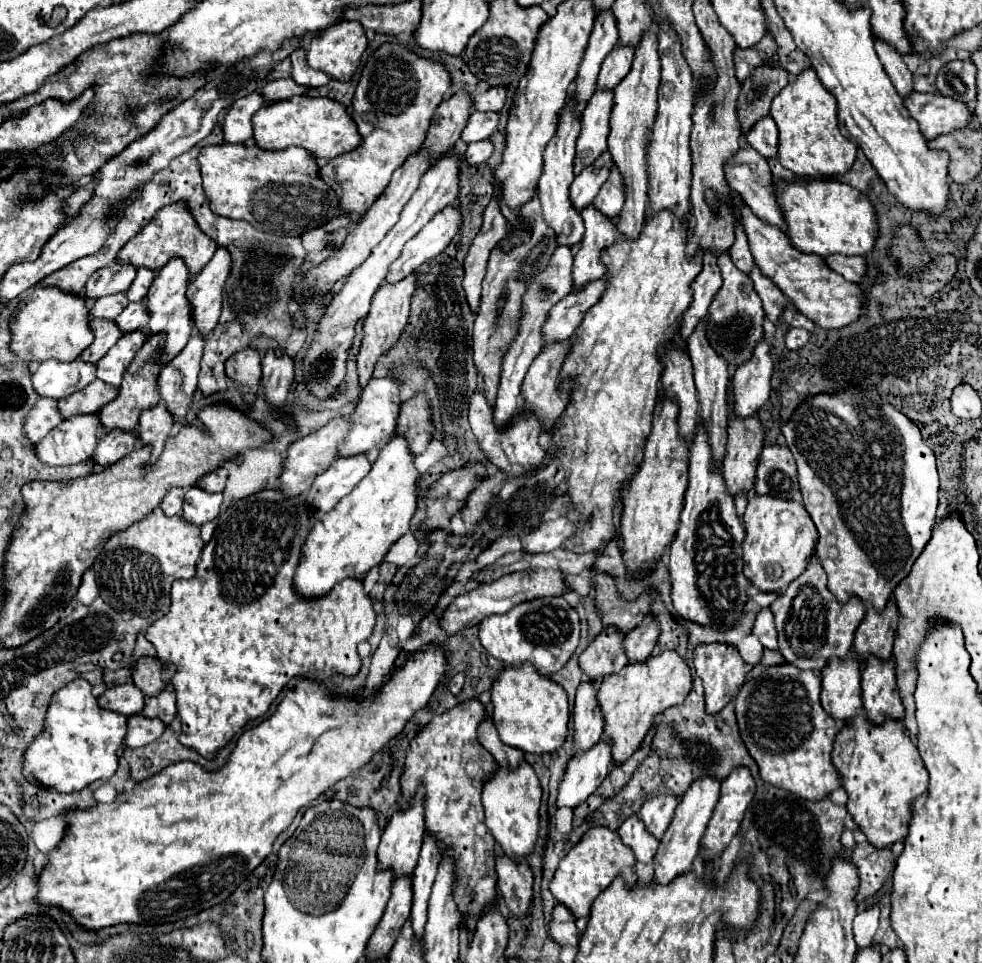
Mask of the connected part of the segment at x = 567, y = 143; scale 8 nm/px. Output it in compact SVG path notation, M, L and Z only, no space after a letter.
M568 101L566 107L562 109L562 115L558 119L558 131L556 137L548 143L544 151L544 173L538 183L538 195L542 203L542 215L546 225L556 233L556 243L574 247L582 241L584 235L584 221L580 211L574 209L570 201L570 183L574 181L574 153L576 153L576 137L580 135L580 119L574 115L574 103Z

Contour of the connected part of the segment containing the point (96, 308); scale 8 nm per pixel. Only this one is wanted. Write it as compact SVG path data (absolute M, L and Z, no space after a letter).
M128 287L128 291L126 291L126 297L124 297L124 293L120 293L120 295L116 295L116 297L100 297L100 299L96 299L94 303L92 303L92 307L90 307L90 317L96 317L96 319L114 319L116 317L116 313L120 313L120 309L124 309L124 305L128 303L130 295L131 295L131 287Z

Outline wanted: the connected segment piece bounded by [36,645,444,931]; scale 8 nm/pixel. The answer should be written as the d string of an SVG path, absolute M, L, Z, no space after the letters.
M428 645L424 651L416 651L412 655L412 661L402 663L402 667L394 671L394 675L386 681L386 685L376 693L376 697L372 701L332 697L324 689L324 685L320 685L316 681L308 681L308 679L298 681L298 685L294 685L286 693L284 701L276 707L272 717L264 719L258 727L252 727L240 735L240 739L230 755L230 761L218 773L206 773L200 765L190 763L190 761L182 761L182 763L164 767L160 773L138 783L132 791L122 791L114 799L114 803L110 803L110 805L98 803L88 809L74 809L74 811L66 813L64 821L66 821L68 831L66 831L64 839L60 841L60 845L46 853L46 865L36 875L36 881L38 881L36 901L46 907L64 909L72 917L72 921L76 925L84 927L86 931L100 931L100 929L106 929L106 927L112 927L118 923L138 923L138 925L172 923L172 921L186 919L190 915L196 915L204 909L210 909L210 907L222 903L266 859L266 855L272 851L272 843L292 823L292 819L296 817L300 807L314 803L316 797L320 797L324 793L324 789L330 789L336 781L348 777L348 773L354 773L356 769L360 769L360 765L366 765L372 759L372 753L378 753L392 737L396 737L404 729L406 721L428 703L428 697L434 693L436 685L440 683L442 673L444 673L444 653L440 653L440 647L432 649L432 645Z

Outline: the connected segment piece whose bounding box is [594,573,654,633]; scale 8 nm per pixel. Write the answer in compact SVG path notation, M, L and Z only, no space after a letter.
M598 573L594 577L594 591L596 591L596 609L604 627L612 625L622 633L636 629L640 621L644 621L644 617L650 613L650 605L654 601L652 597L654 593L646 591L634 603L626 603L616 591L616 581L606 573Z

